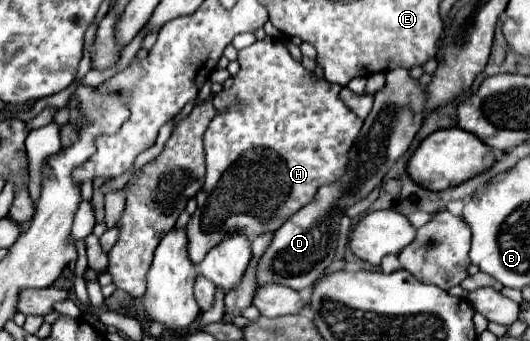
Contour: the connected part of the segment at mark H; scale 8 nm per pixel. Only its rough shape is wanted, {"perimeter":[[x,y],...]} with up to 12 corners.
{"perimeter":[[277,38],[211,100],[189,258],[339,182],[363,120]]}

